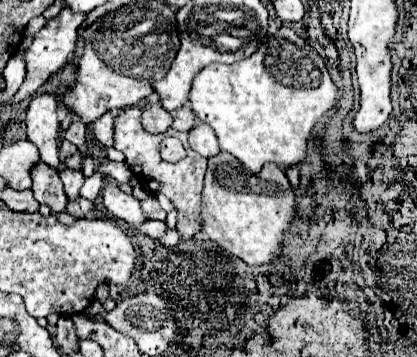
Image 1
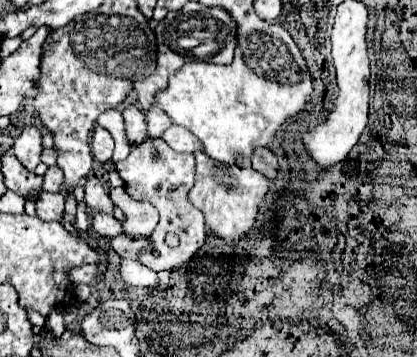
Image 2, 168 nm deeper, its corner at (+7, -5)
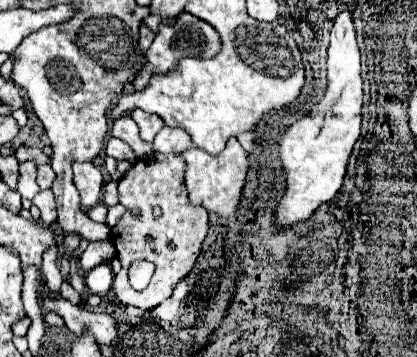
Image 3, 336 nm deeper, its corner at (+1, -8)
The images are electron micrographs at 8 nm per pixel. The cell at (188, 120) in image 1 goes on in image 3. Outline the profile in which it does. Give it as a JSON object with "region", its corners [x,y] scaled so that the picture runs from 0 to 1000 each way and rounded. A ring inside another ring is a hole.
{"region":[[[333,303],[314,314],[314,331],[329,342],[333,370],[338,370],[338,387],[353,392],[353,398],[367,398],[372,375],[396,353],[391,336],[381,336],[381,325],[357,319],[357,314],[343,314],[343,308],[333,308]]]}

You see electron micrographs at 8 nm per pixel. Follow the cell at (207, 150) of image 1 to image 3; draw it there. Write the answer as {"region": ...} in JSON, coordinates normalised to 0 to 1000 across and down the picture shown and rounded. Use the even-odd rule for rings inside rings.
{"region":[[[396,353],[367,392],[367,415],[372,426],[415,426],[415,431],[434,431],[448,415],[463,415],[468,403],[458,403],[458,387],[448,381],[448,370],[429,364],[429,359],[410,359]]]}

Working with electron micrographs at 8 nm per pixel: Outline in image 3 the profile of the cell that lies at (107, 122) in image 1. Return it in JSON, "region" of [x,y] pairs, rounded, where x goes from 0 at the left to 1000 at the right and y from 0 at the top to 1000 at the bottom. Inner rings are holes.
{"region":[[[271,381],[257,387],[252,426],[257,426],[257,437],[271,437],[276,448],[309,448],[309,454],[324,454],[324,448],[329,448],[324,426],[319,426],[319,420],[295,398],[295,392],[271,387]]]}

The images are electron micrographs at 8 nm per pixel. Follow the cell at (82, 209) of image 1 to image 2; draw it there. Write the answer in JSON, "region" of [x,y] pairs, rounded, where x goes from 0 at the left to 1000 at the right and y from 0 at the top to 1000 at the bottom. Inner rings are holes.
{"region":[[[98,541],[98,552],[84,563],[89,608],[108,619],[146,619],[156,597],[156,552],[146,541]]]}

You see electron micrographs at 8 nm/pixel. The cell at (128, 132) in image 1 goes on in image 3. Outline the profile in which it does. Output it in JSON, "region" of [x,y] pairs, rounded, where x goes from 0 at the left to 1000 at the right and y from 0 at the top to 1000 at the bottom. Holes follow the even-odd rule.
{"region":[[[367,431],[357,443],[333,443],[290,499],[285,549],[305,594],[261,655],[261,669],[281,700],[278,720],[290,728],[295,745],[271,784],[271,818],[281,824],[281,840],[290,852],[357,868],[386,852],[396,835],[405,835],[424,790],[458,762],[468,728],[482,711],[482,683],[496,667],[501,611],[482,577],[458,577],[453,566],[444,521],[444,459],[434,431]],[[367,571],[376,571],[391,588],[386,611],[367,616]],[[319,588],[333,588],[333,599],[324,599]],[[324,728],[357,728],[372,739],[372,768],[343,812],[324,812],[305,779],[305,756]]]}

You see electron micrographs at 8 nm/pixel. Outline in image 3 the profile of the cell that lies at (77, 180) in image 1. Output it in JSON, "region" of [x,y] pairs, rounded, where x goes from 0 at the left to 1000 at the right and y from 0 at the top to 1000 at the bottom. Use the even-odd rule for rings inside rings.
{"region":[[[113,459],[113,465],[98,465],[98,471],[94,471],[94,493],[89,493],[89,515],[98,521],[98,532],[122,527],[127,504],[132,504],[132,482],[127,482],[127,471],[122,471],[118,459]]]}

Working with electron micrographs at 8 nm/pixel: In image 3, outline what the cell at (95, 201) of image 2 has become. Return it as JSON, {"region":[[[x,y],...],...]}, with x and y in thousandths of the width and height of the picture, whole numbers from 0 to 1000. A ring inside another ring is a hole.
{"region":[[[199,454],[199,459],[175,459],[175,487],[180,487],[180,521],[189,527],[194,543],[194,571],[204,583],[223,583],[242,571],[247,555],[247,493],[228,459]]]}

